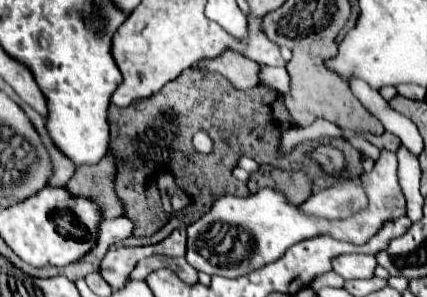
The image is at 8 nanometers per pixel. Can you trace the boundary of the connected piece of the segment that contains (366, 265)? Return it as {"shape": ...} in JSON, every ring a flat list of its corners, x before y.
{"shape":[[345,254,333,260,333,270,341,274,345,280,355,278,373,278,377,260,369,254]]}

